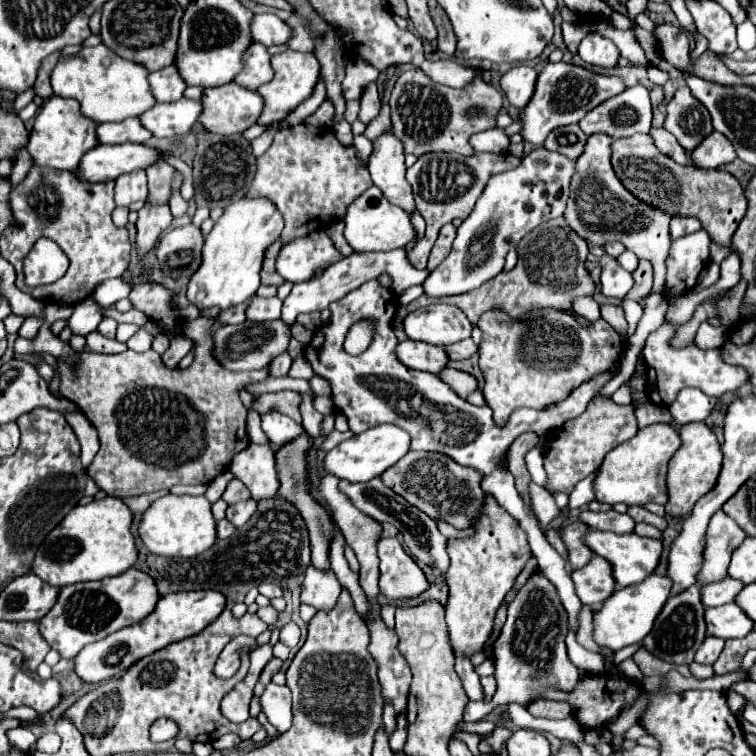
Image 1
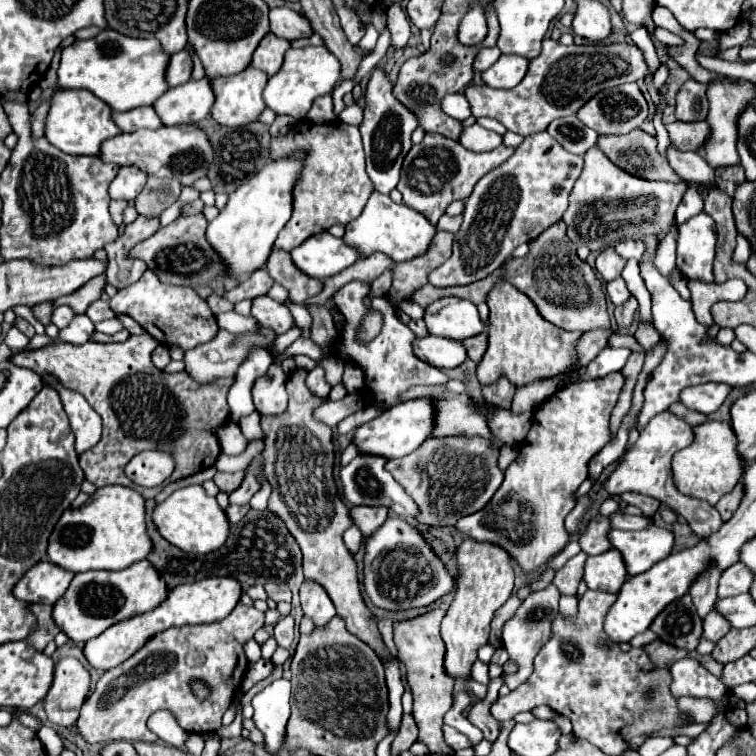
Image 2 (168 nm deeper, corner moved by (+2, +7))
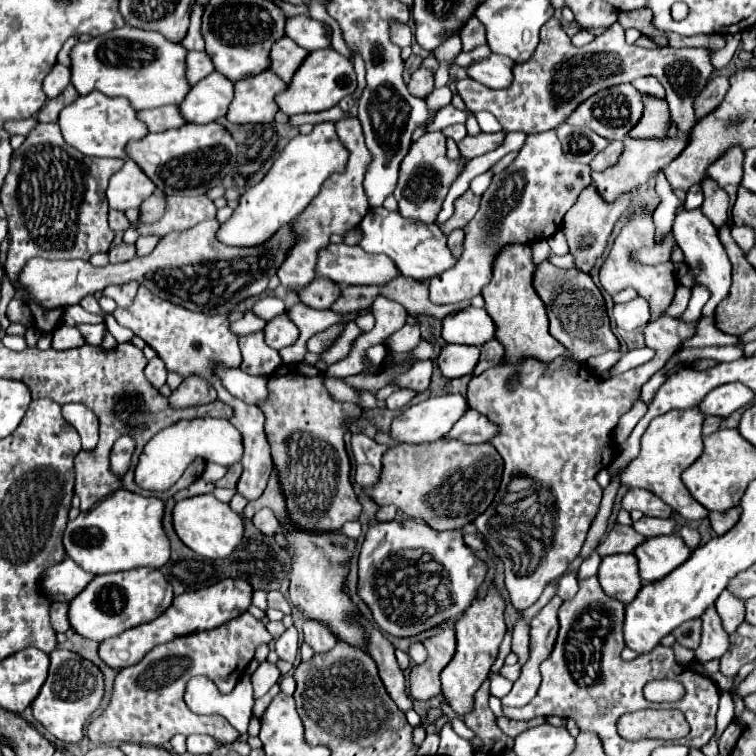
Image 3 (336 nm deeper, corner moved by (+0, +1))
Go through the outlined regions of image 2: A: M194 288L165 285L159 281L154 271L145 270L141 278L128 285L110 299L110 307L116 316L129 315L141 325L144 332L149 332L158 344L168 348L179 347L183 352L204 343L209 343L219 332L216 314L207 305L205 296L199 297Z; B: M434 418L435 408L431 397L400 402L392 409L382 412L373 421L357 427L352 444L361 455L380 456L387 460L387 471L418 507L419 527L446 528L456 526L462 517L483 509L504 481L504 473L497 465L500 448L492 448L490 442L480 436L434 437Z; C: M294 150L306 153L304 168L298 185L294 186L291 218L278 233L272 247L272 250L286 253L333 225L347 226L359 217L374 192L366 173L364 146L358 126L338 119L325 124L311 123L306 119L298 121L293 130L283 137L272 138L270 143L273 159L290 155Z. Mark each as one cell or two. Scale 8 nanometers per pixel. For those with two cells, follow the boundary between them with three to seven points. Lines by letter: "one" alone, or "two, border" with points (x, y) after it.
A: one
B: two, border (431, 436), (407, 455), (387, 460)
C: one

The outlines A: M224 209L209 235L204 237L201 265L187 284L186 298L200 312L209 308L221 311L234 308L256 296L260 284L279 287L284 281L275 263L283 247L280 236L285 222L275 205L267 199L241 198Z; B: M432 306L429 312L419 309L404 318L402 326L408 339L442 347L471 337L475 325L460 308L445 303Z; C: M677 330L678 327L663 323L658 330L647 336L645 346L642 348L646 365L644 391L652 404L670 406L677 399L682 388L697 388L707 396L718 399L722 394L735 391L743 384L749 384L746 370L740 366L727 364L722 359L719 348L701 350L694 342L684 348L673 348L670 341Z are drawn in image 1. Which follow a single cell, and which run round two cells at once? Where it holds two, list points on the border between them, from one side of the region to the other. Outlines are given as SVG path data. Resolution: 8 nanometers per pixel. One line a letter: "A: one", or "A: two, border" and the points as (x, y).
A: two, border (279, 237), (263, 253), (259, 271), (259, 281), (261, 283)
B: one
C: one

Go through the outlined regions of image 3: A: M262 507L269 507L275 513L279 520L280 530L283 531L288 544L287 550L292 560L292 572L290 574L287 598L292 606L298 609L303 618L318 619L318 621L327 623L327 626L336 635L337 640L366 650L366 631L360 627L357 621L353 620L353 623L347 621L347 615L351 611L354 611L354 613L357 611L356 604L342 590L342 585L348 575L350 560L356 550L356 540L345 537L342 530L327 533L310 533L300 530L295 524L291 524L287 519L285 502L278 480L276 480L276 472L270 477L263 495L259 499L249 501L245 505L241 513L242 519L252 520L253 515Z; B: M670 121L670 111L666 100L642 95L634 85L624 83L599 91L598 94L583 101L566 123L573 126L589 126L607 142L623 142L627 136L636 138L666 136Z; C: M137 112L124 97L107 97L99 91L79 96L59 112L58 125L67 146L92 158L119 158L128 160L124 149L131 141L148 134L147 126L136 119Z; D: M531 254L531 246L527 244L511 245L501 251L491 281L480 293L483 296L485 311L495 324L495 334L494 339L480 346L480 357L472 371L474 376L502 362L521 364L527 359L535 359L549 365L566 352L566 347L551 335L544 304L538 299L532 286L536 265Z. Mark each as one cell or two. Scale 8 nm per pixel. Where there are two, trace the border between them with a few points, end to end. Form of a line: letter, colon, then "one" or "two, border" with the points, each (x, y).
A: one
B: two, border (642, 95), (643, 110), (641, 118), (629, 131), (630, 135)
C: one
D: two, border (494, 339), (503, 347), (502, 361)

